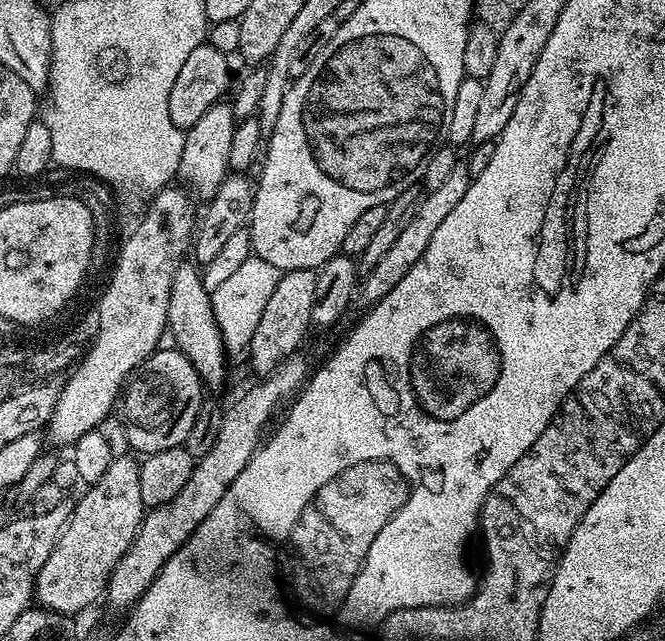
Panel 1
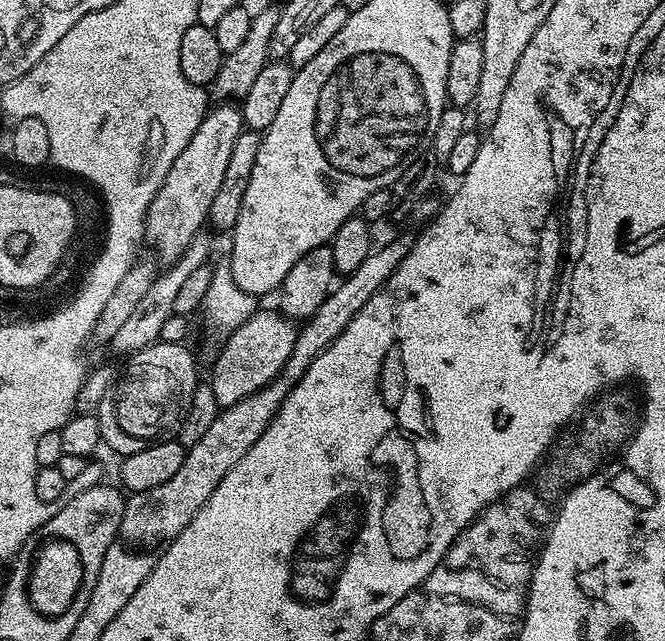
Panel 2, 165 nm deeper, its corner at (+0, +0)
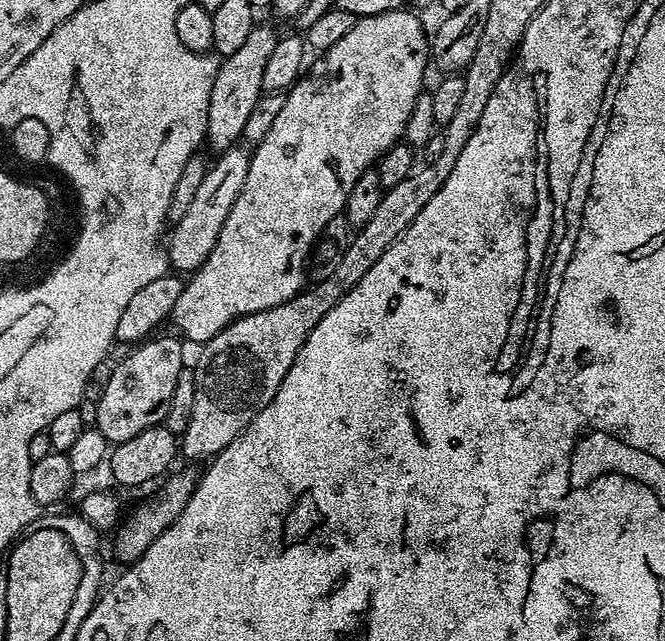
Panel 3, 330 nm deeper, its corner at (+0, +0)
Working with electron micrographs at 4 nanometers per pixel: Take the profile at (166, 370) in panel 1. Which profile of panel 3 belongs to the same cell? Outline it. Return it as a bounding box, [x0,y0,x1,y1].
[94,335,186,445]

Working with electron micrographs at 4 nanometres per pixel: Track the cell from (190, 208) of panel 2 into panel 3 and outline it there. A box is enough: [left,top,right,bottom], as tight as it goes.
[206,22,278,153]

